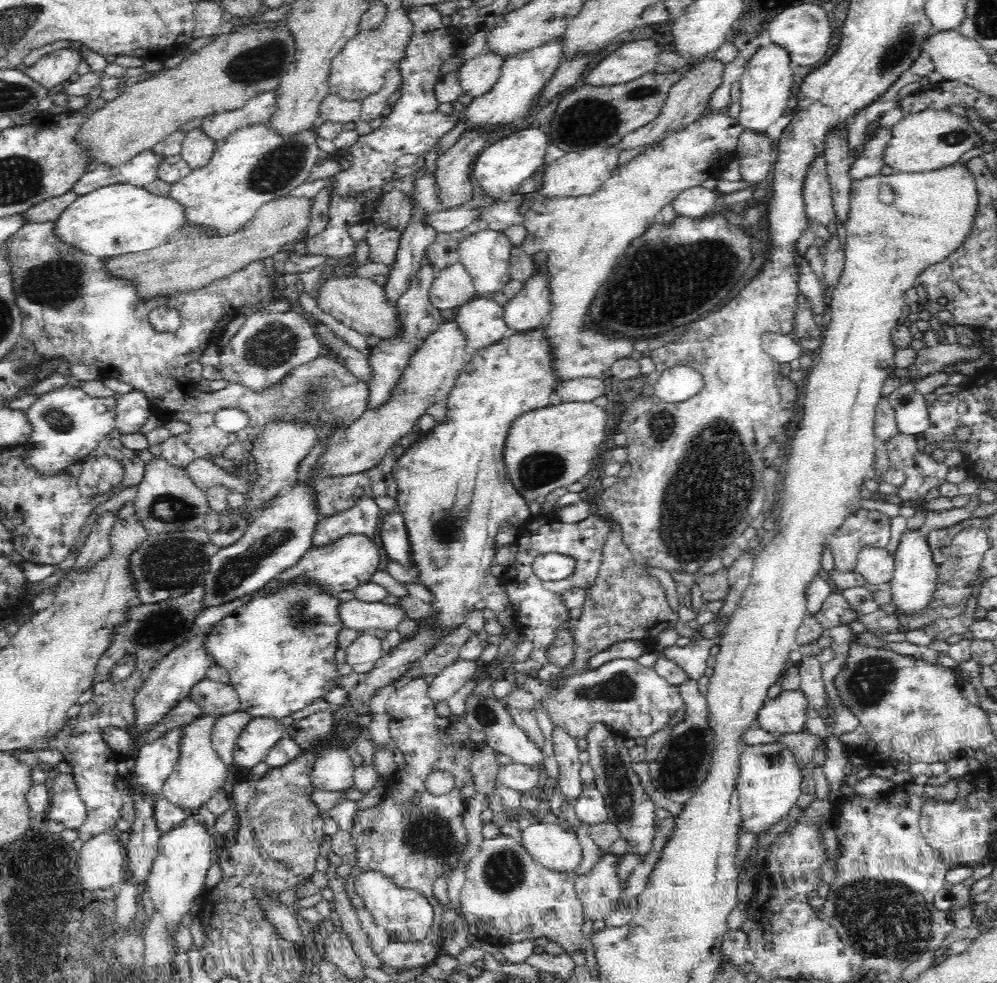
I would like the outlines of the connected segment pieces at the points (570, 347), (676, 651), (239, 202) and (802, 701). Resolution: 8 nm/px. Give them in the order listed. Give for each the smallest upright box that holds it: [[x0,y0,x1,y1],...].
[[520,110,745,380],[659,634,723,680],[169,124,323,235],[755,688,809,734]]

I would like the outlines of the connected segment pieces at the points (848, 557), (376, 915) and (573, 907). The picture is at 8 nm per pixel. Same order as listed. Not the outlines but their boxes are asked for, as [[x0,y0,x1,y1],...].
[[829,509,891,572],[354,870,433,941],[459,833,586,954]]

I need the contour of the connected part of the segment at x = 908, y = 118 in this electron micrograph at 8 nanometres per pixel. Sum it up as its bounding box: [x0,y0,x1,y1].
[884,110,980,173]

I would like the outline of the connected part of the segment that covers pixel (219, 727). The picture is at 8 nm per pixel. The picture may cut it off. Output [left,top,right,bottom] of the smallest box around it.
[210,710,252,766]

